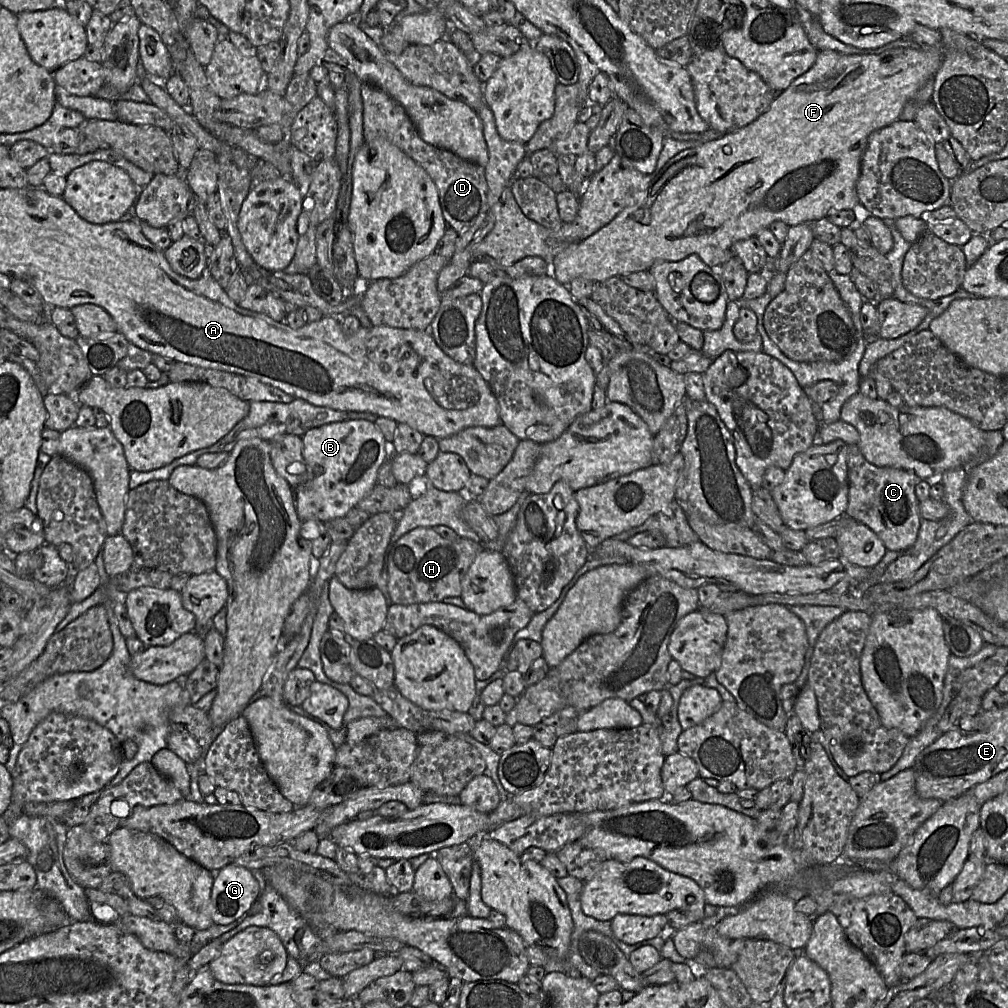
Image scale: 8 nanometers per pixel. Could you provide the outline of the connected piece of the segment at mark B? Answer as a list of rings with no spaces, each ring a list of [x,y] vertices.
[[[346,419],[308,430],[303,436],[303,458],[309,467],[309,480],[299,484],[296,493],[296,510],[301,521],[313,519],[323,523],[344,517],[371,492],[377,484],[378,469],[386,459],[386,440],[371,421]]]

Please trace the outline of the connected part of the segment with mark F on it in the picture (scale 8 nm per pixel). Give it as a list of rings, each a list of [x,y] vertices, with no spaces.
[[[908,47],[891,49],[877,55],[845,55],[828,49],[818,51],[813,66],[797,77],[787,89],[777,93],[768,110],[756,120],[738,130],[726,133],[718,139],[702,143],[695,148],[683,150],[669,159],[659,171],[653,173],[653,179],[648,188],[636,194],[636,201],[632,205],[622,210],[609,224],[596,233],[570,245],[555,256],[550,261],[555,273],[555,279],[565,286],[577,277],[586,278],[596,283],[611,277],[648,271],[657,262],[676,262],[691,254],[698,255],[705,264],[720,270],[721,265],[734,254],[734,243],[736,241],[756,236],[761,229],[768,228],[775,221],[782,221],[788,226],[795,226],[802,223],[812,223],[827,217],[831,212],[837,210],[853,209],[860,204],[856,184],[860,175],[862,155],[867,146],[869,135],[873,131],[900,119],[905,105],[914,99],[917,92],[929,80],[933,80],[941,65],[942,58],[942,51],[925,51]]]

